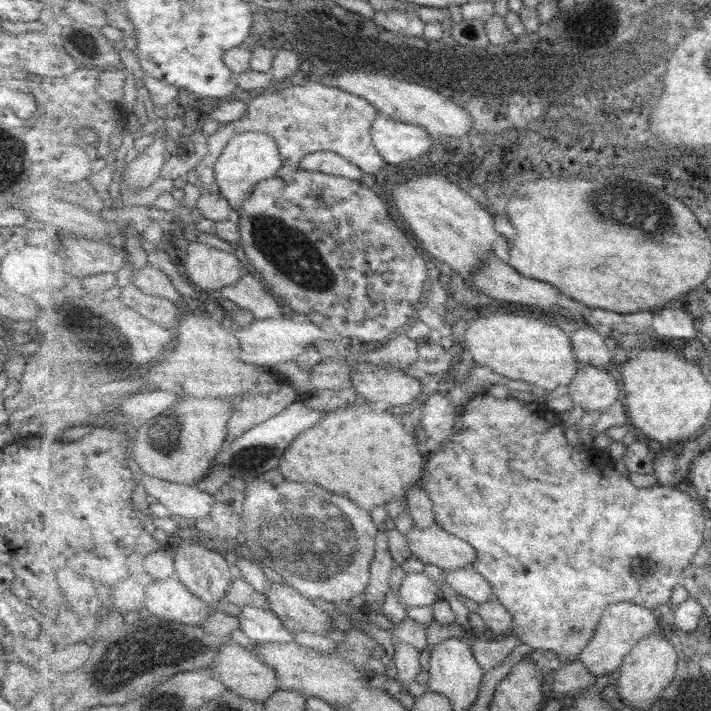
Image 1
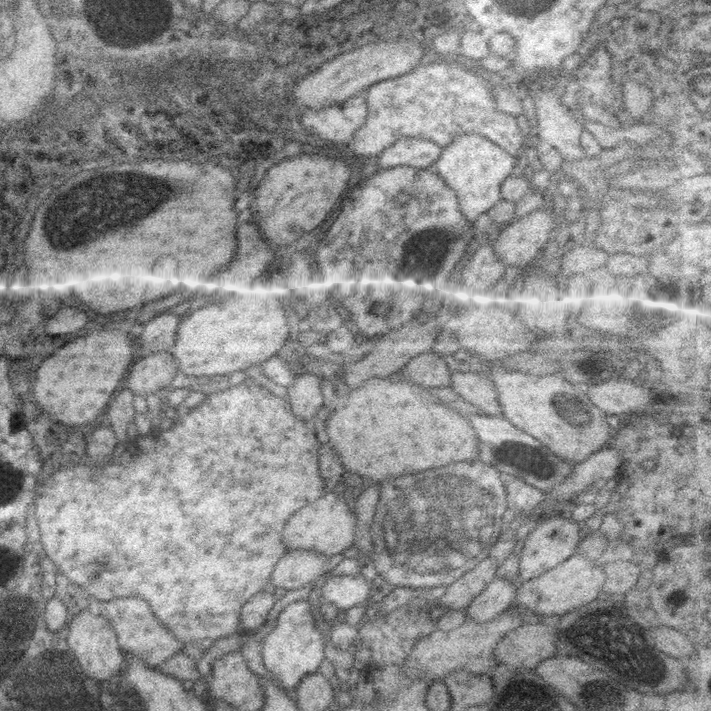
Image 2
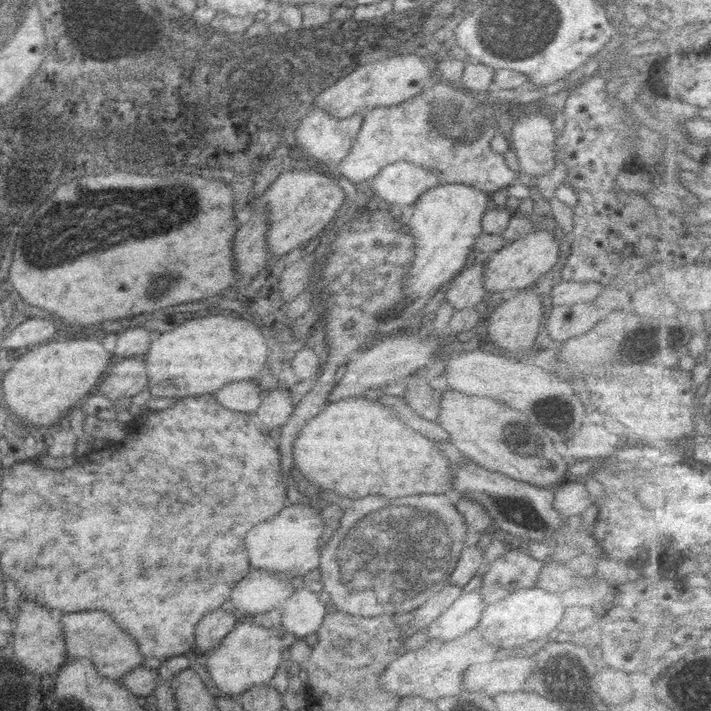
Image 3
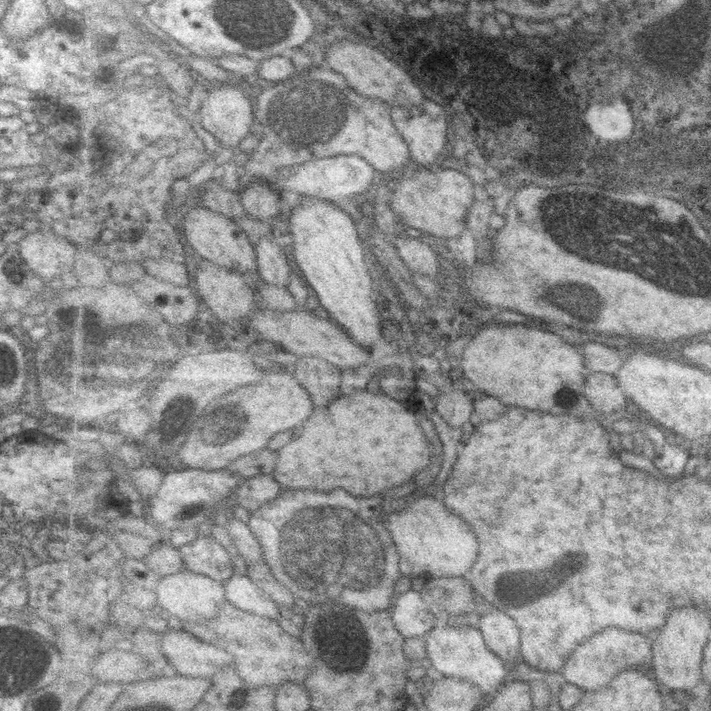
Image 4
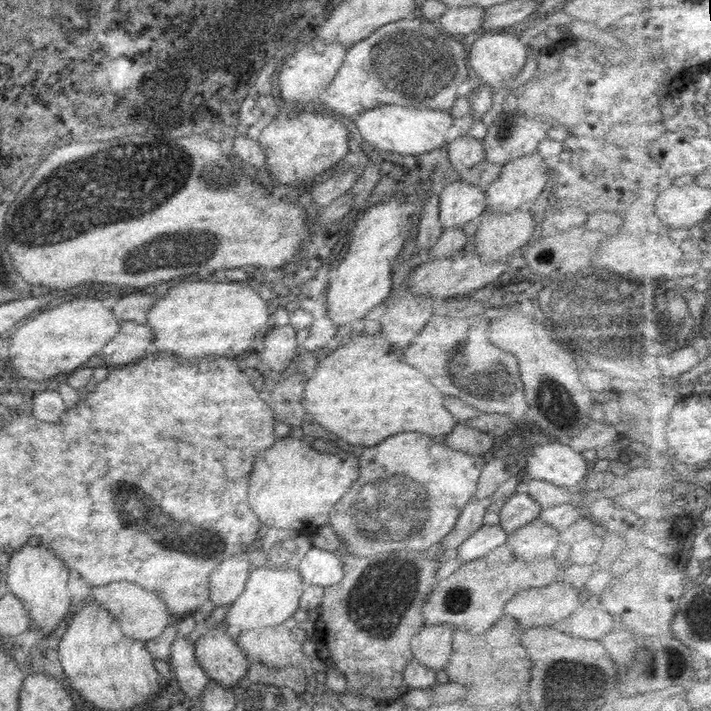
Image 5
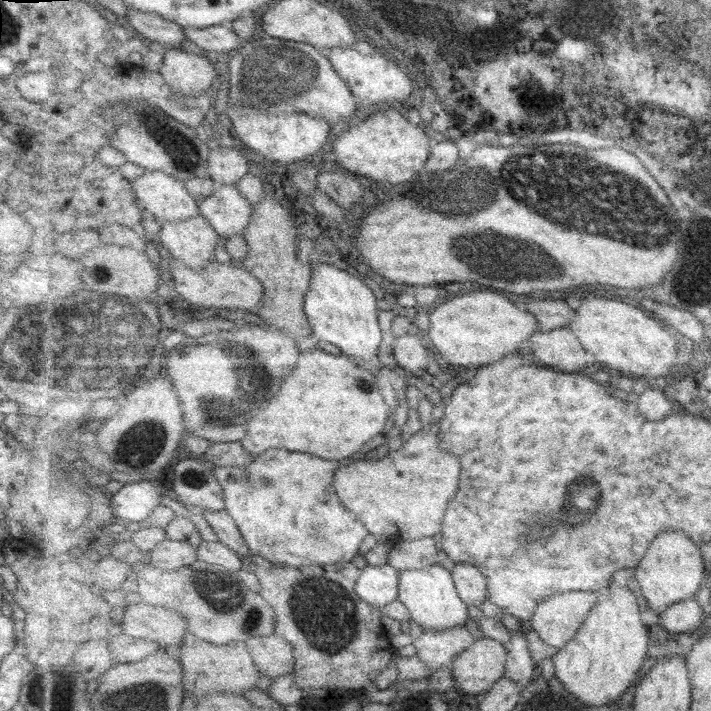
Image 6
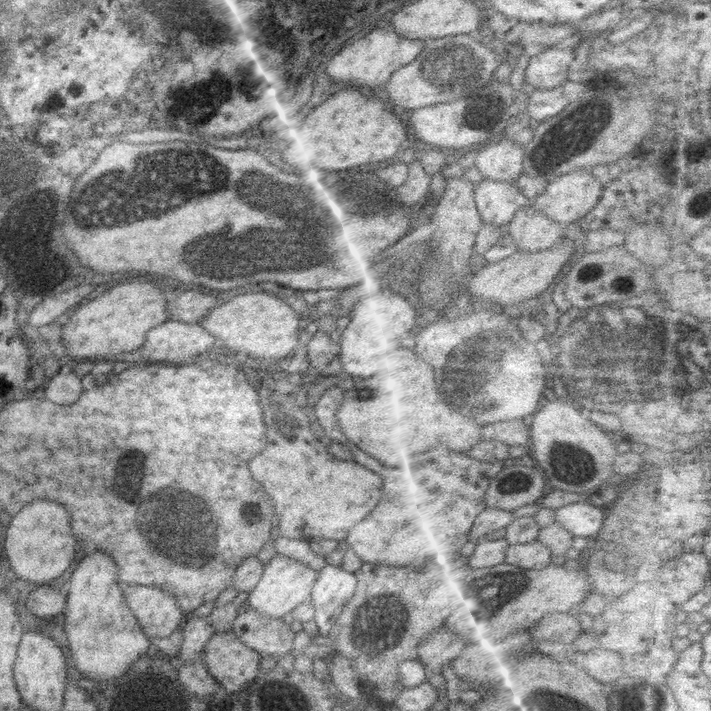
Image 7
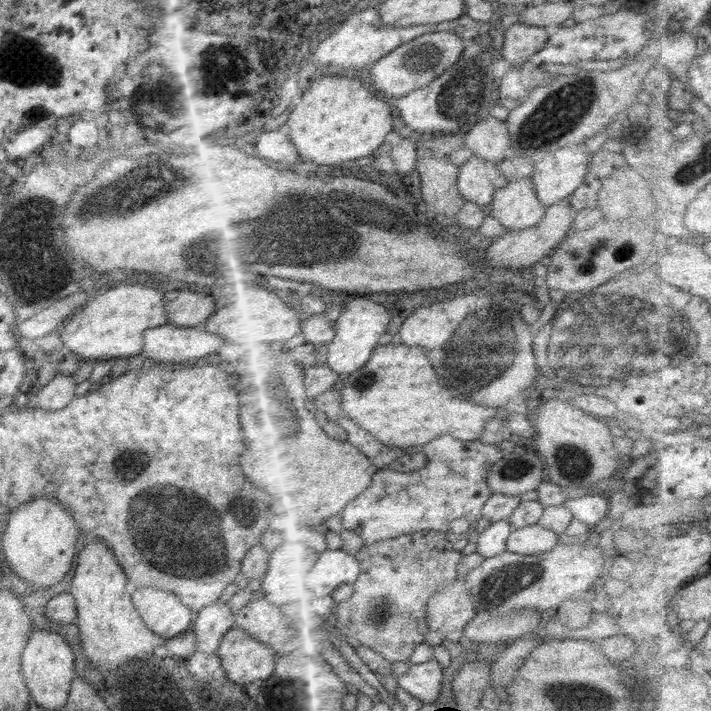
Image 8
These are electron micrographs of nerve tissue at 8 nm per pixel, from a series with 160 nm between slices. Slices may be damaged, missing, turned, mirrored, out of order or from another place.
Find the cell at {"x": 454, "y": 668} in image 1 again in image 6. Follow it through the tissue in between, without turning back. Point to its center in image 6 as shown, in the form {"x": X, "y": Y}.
{"x": 430, "y": 594}

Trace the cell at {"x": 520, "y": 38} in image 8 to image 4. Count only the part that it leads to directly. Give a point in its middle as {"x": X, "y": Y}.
{"x": 228, "y": 115}

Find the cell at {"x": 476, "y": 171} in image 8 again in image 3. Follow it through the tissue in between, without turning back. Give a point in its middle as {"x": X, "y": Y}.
{"x": 465, "y": 292}

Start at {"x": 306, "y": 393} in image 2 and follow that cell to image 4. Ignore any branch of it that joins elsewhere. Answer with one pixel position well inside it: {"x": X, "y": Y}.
{"x": 452, "y": 405}

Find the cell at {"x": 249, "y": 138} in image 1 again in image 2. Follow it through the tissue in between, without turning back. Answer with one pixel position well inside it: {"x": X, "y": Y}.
{"x": 474, "y": 167}

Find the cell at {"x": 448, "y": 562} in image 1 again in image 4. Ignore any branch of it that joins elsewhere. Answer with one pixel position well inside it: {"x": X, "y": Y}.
{"x": 433, "y": 544}

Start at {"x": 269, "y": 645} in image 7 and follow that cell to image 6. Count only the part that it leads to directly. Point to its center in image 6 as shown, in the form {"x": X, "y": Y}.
{"x": 437, "y": 649}

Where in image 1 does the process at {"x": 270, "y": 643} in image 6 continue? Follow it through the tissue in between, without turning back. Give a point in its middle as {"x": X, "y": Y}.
{"x": 287, "y": 709}

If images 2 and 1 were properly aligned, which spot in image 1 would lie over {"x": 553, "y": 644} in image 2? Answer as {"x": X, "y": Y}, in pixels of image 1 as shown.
{"x": 195, "y": 655}

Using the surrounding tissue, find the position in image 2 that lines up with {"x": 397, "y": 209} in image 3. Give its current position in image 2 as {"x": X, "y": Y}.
{"x": 411, "y": 176}

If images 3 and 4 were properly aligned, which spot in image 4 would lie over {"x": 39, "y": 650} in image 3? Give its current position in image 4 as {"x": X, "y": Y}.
{"x": 675, "y": 677}

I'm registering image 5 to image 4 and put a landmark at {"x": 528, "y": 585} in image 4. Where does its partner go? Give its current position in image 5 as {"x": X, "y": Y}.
{"x": 195, "y": 541}

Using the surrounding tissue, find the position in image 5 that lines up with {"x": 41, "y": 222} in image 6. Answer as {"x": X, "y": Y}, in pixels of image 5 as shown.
{"x": 650, "y": 192}

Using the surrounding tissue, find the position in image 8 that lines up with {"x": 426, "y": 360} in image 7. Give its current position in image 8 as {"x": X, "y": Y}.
{"x": 419, "y": 355}

